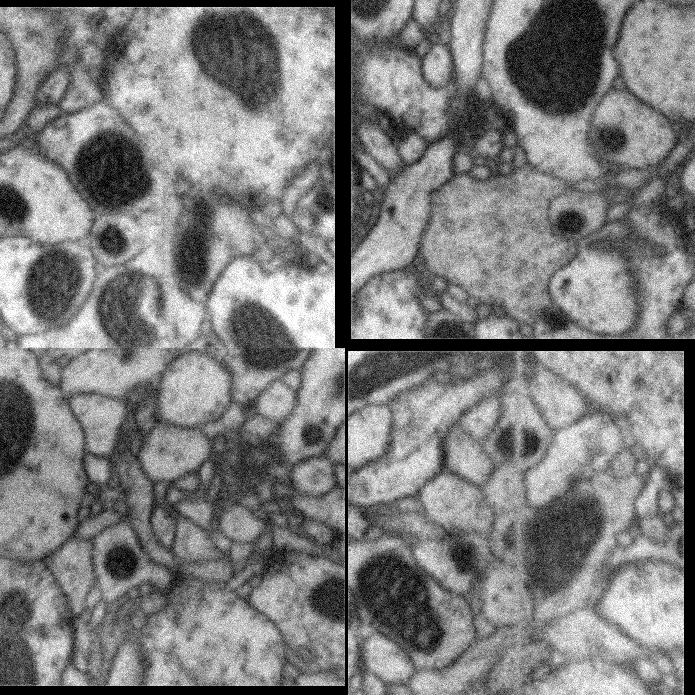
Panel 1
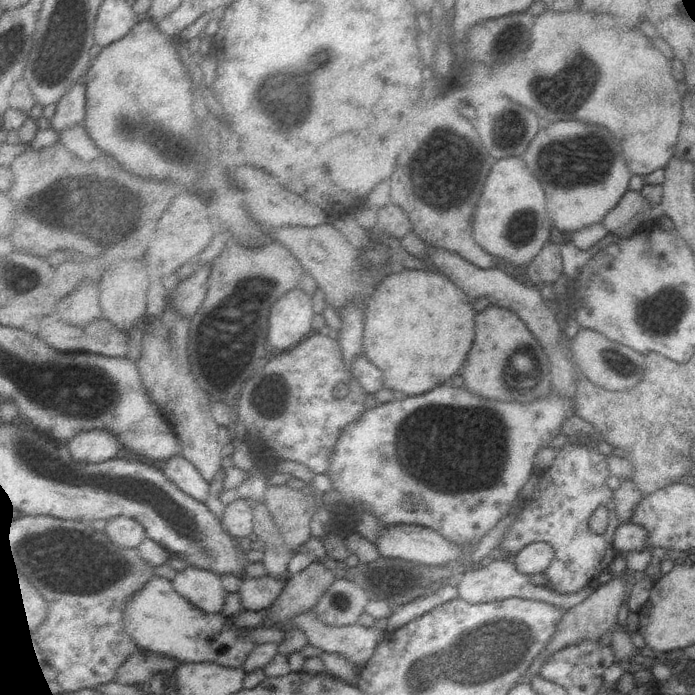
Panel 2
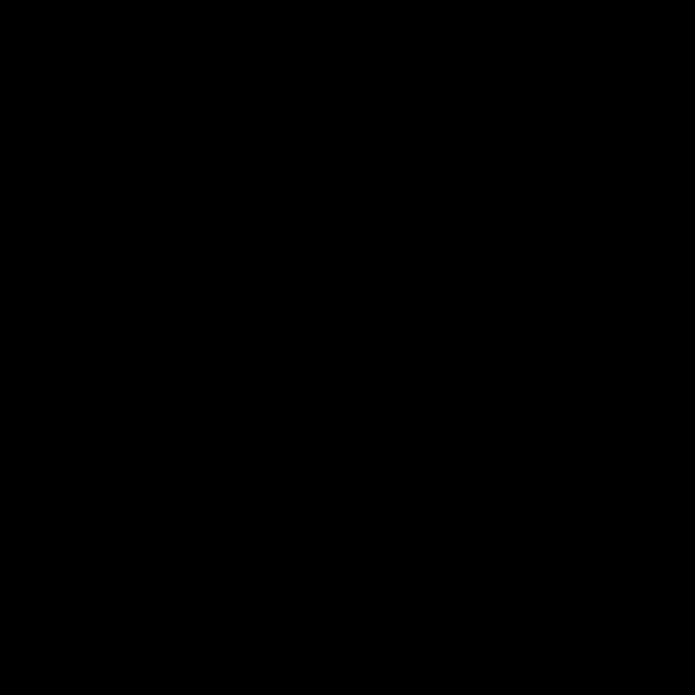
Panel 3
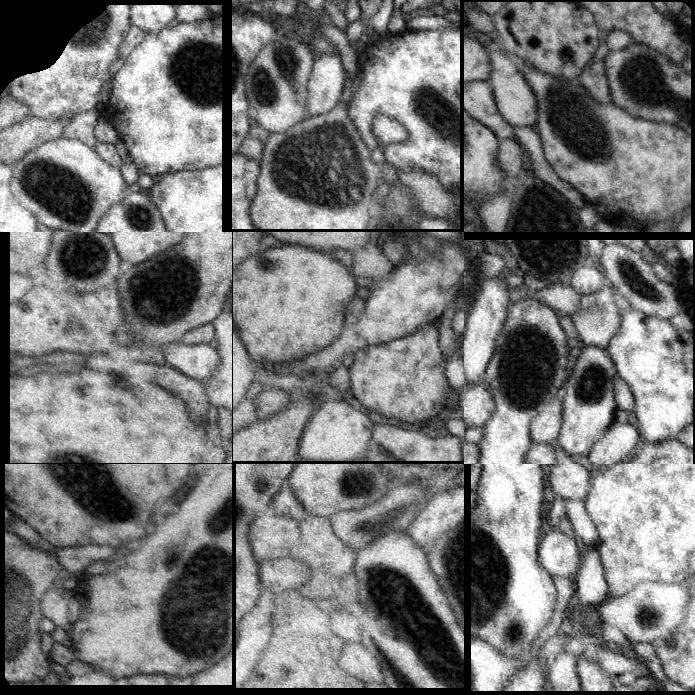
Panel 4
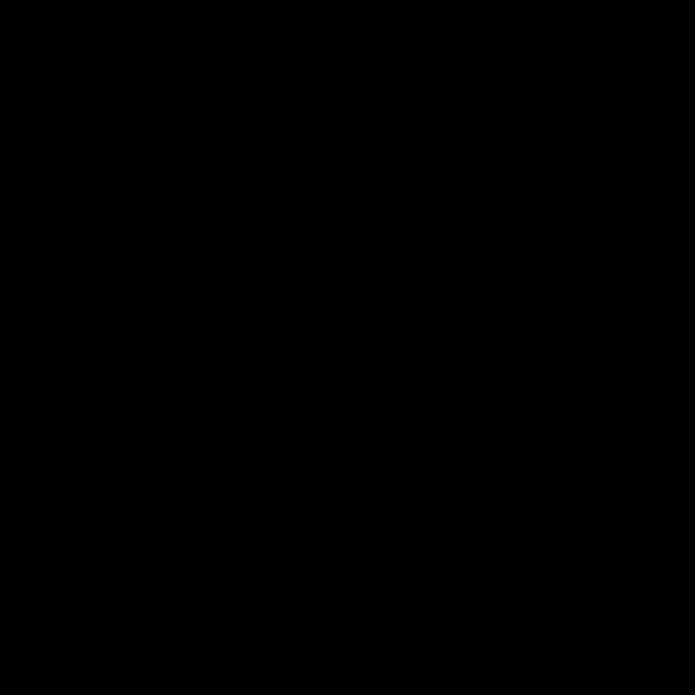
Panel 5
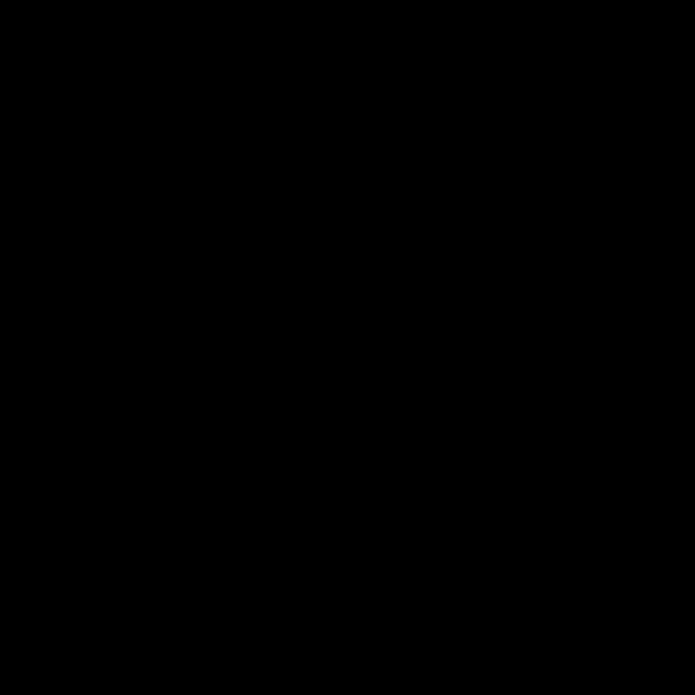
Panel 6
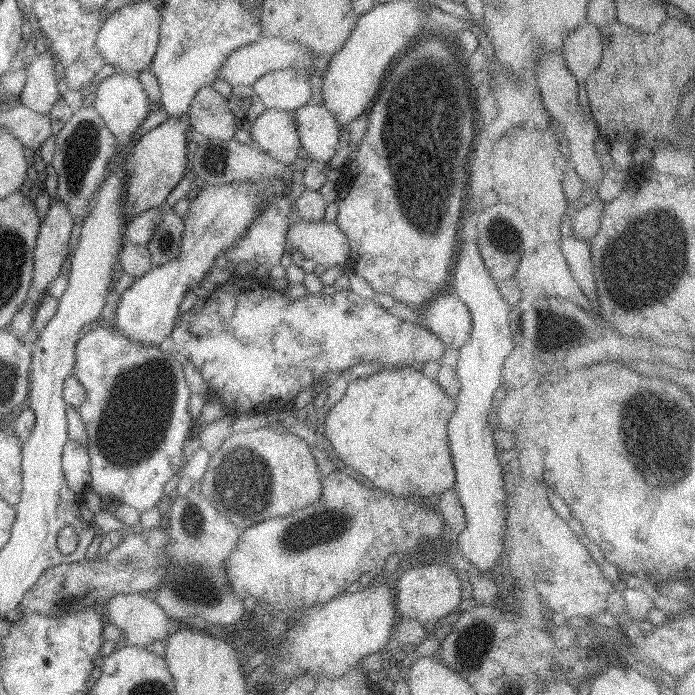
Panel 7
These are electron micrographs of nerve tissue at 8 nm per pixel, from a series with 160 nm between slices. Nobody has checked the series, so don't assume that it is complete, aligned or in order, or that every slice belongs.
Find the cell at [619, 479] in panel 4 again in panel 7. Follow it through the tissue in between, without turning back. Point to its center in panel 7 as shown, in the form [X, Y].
[197, 30]

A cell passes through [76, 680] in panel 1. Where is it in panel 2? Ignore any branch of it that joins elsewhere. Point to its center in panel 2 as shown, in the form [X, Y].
[499, 580]

